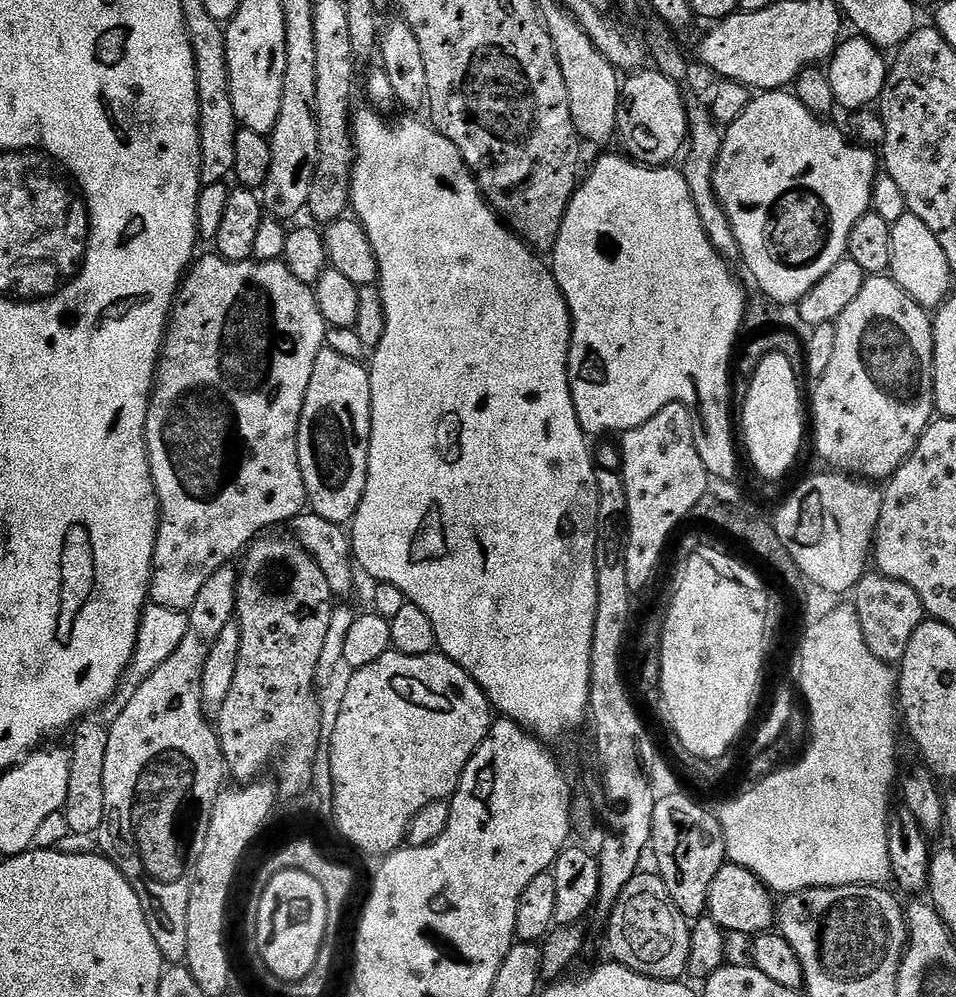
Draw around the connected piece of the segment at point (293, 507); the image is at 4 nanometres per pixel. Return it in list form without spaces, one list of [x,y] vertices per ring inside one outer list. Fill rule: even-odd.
[[[219,254],[211,255],[201,255],[189,267],[180,291],[176,294],[174,311],[169,315],[168,327],[164,330],[164,343],[160,346],[160,359],[156,361],[156,378],[152,385],[152,399],[148,401],[148,417],[144,427],[148,461],[160,503],[160,528],[156,531],[148,594],[151,603],[179,612],[187,612],[194,606],[194,598],[198,598],[202,585],[210,579],[214,570],[231,565],[236,555],[239,557],[257,537],[267,533],[264,532],[267,528],[272,528],[275,524],[287,525],[305,511],[308,495],[306,482],[302,478],[302,466],[298,462],[298,426],[302,418],[302,406],[306,402],[306,390],[310,390],[310,374],[314,374],[314,362],[318,362],[318,354],[326,347],[329,329],[328,323],[322,318],[322,310],[318,310],[313,285],[298,282],[298,278],[290,274],[283,262],[230,262],[223,260]]]

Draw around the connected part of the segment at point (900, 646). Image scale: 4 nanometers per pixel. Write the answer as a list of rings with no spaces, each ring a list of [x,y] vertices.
[[[868,570],[857,582],[854,596],[858,622],[862,626],[866,646],[870,646],[870,654],[887,664],[899,665],[906,654],[906,646],[910,646],[914,630],[918,630],[918,626],[926,618],[924,603],[922,598],[918,598],[918,590],[914,590],[914,586],[908,586],[906,582],[900,582],[898,578]]]

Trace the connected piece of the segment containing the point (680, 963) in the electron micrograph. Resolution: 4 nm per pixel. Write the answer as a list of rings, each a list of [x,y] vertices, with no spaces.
[[[640,870],[618,898],[612,913],[607,917],[608,952],[615,963],[634,970],[646,978],[683,981],[688,976],[692,924],[683,916],[670,898],[670,890],[659,874]]]

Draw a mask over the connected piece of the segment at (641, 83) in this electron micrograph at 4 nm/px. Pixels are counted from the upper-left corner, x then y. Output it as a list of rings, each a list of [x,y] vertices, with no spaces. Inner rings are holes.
[[[636,70],[632,76],[623,81],[620,90],[620,109],[616,119],[618,140],[624,143],[623,151],[638,164],[647,164],[650,168],[662,168],[673,163],[681,155],[688,138],[688,109],[684,96],[680,93],[681,85],[675,80],[666,78],[666,74],[655,70]]]

